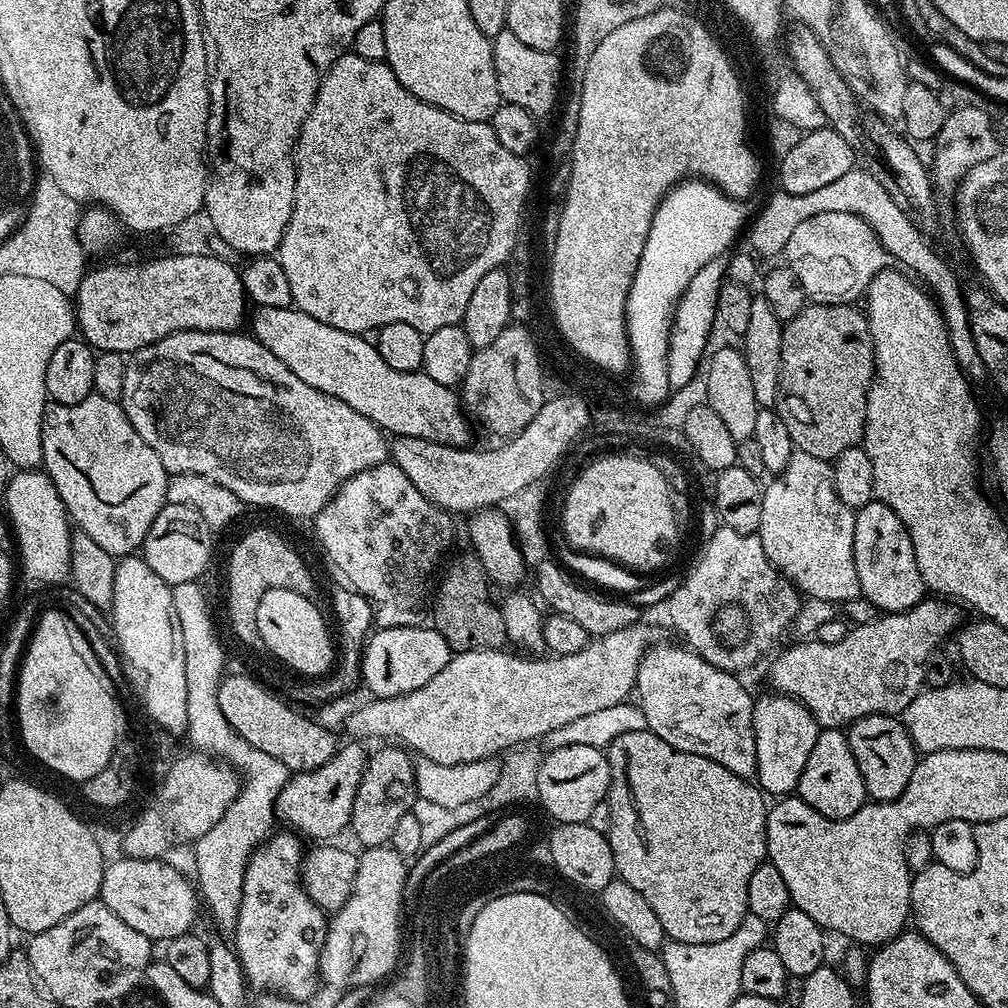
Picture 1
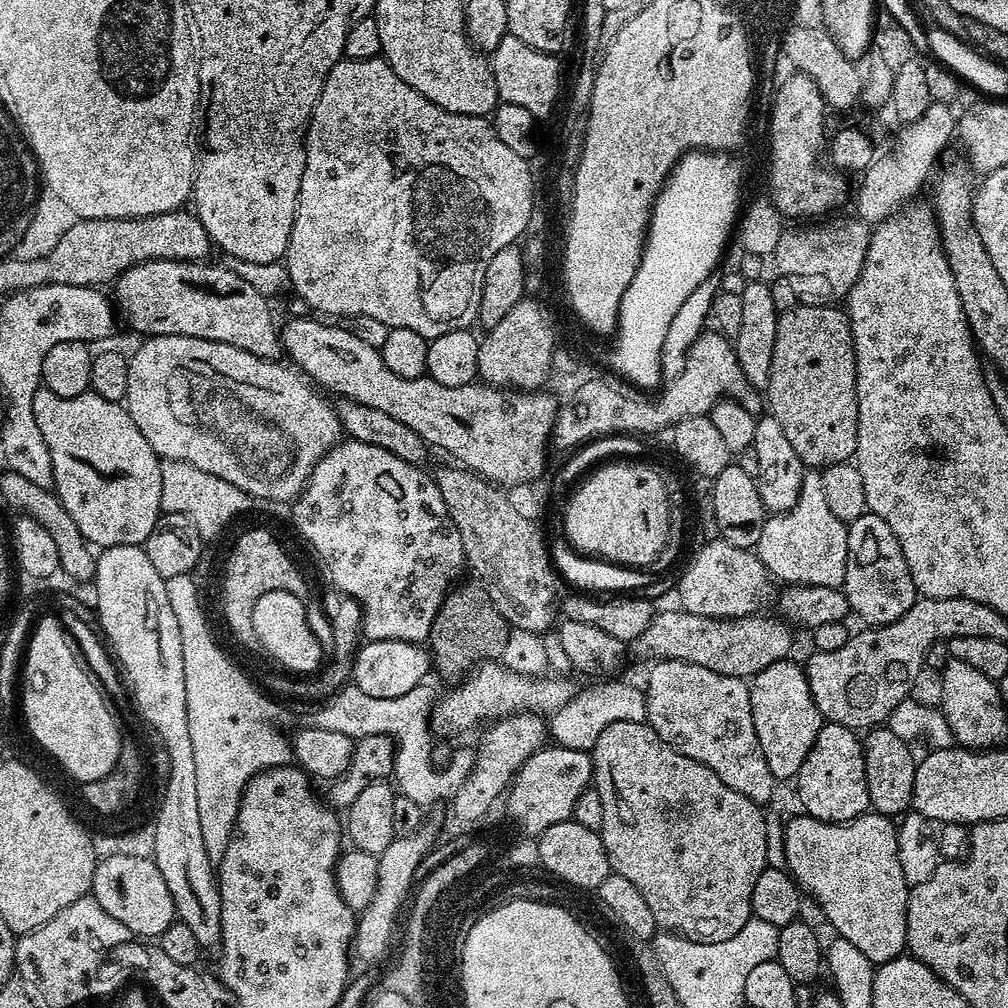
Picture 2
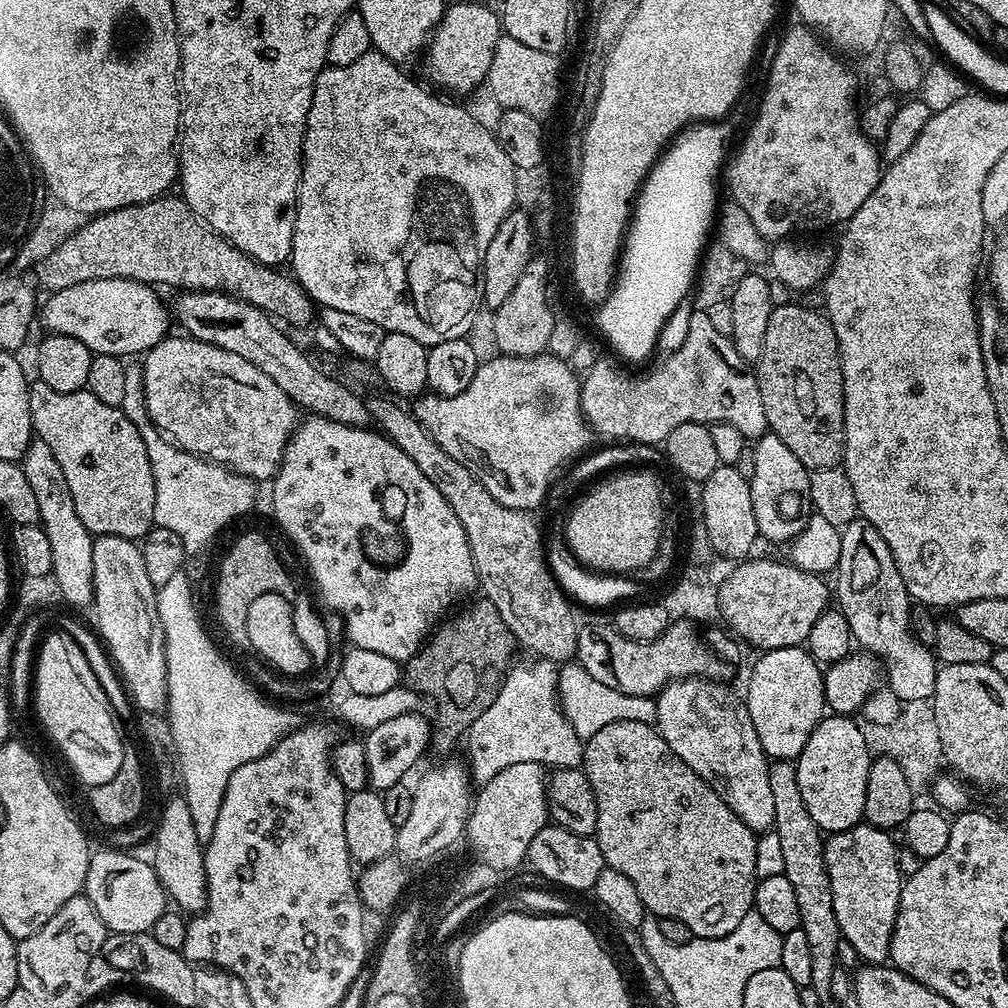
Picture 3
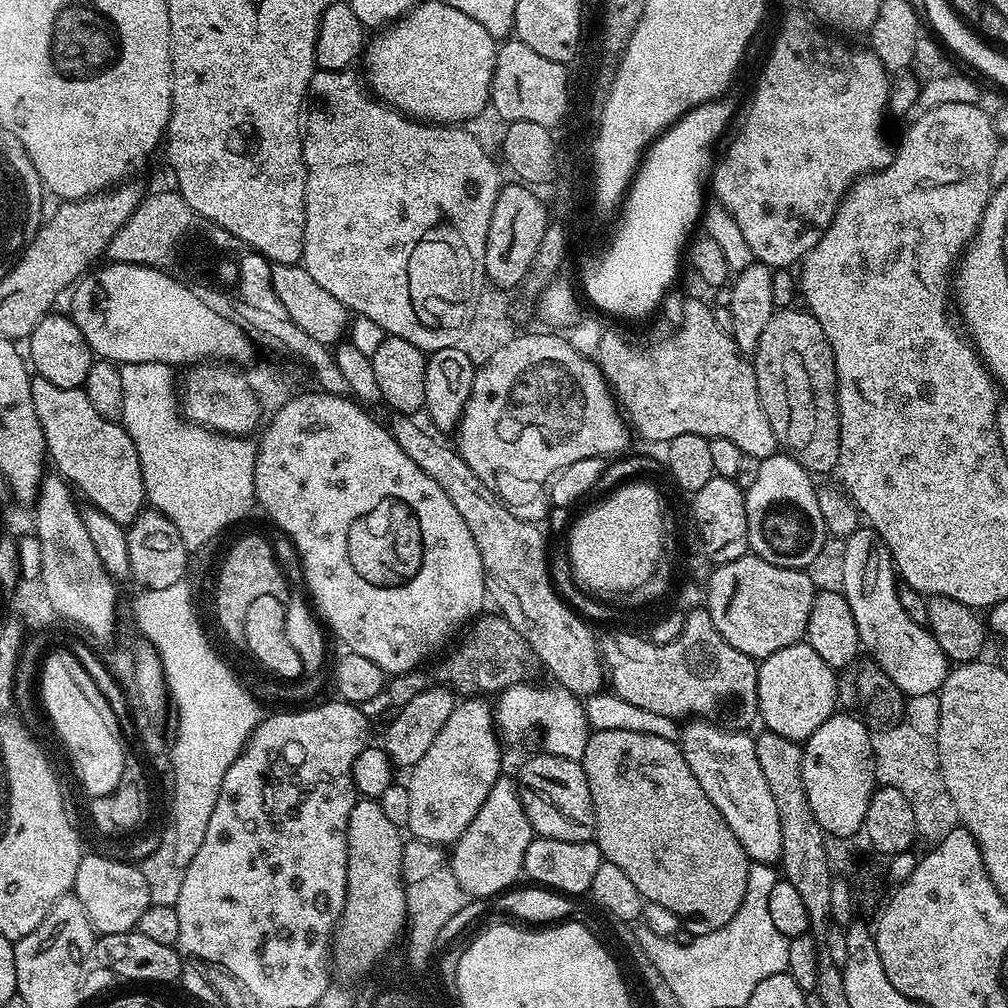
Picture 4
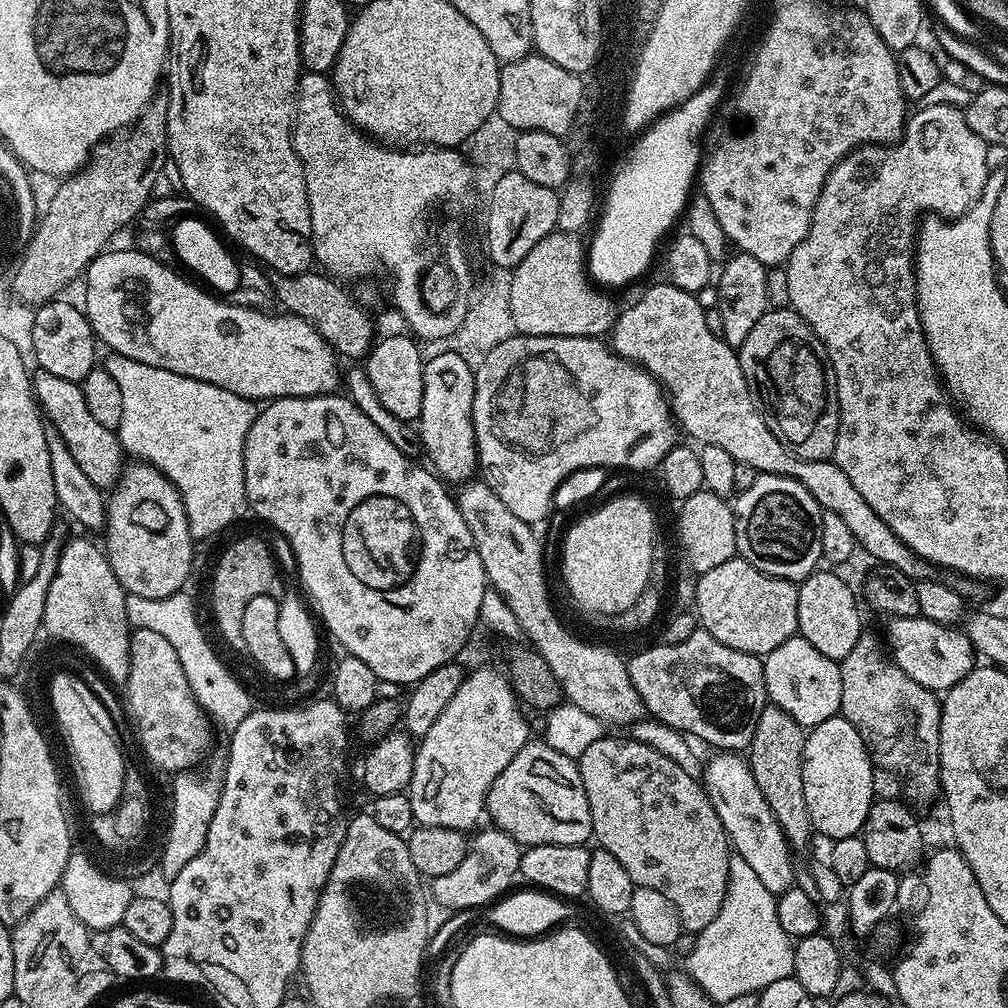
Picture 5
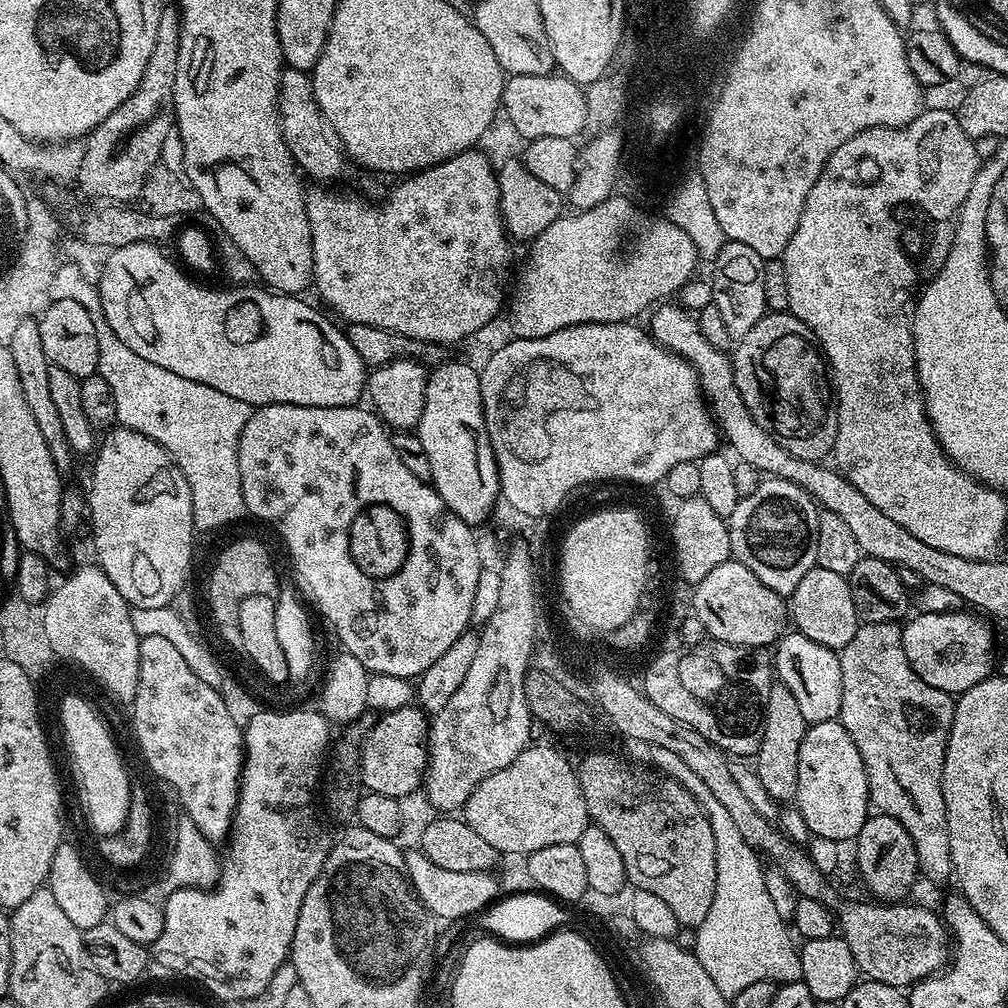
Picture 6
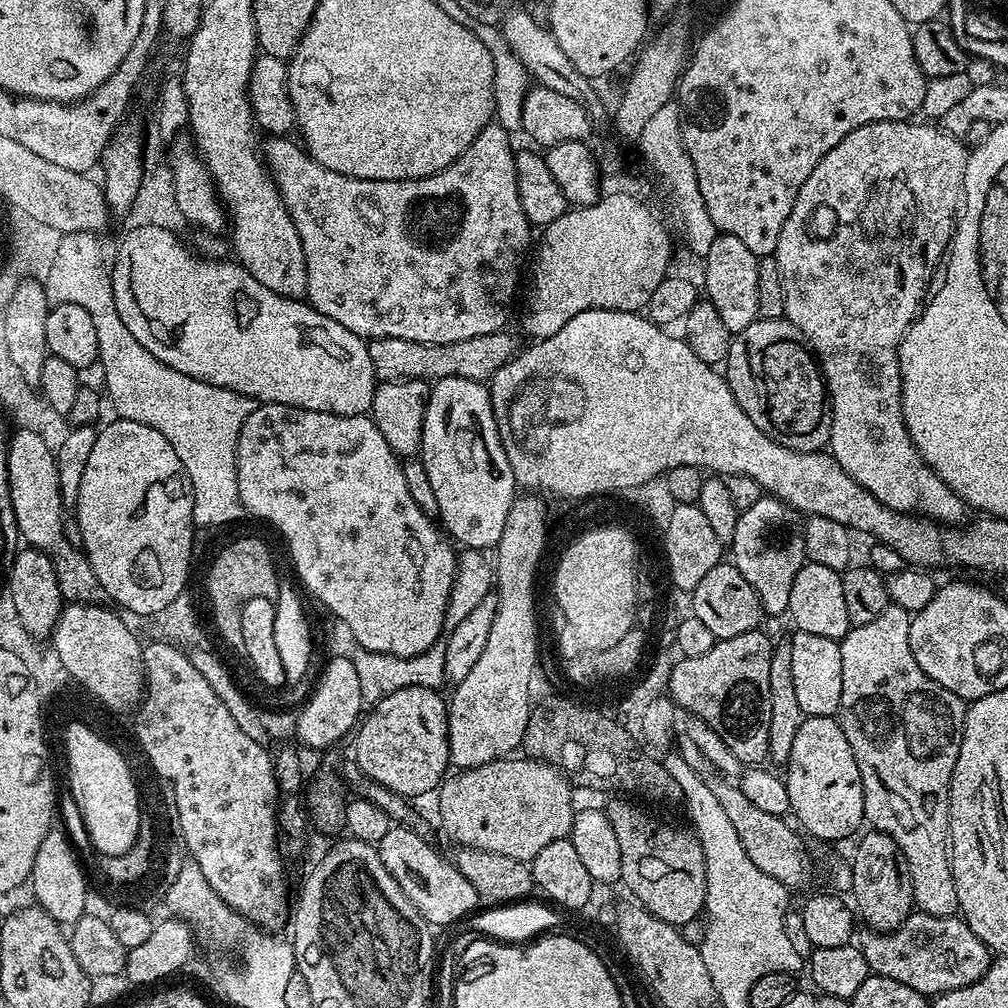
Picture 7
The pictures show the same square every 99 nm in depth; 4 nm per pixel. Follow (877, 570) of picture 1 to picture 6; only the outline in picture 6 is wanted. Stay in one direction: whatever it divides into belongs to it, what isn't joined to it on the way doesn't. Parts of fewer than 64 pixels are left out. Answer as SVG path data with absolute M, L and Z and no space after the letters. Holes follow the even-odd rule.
M968 610L920 612L914 616L902 628L904 649L914 674L918 674L922 682L930 682L930 686L943 692L959 694L970 690L970 686L978 686L978 682L993 675L996 644L992 641L987 619Z

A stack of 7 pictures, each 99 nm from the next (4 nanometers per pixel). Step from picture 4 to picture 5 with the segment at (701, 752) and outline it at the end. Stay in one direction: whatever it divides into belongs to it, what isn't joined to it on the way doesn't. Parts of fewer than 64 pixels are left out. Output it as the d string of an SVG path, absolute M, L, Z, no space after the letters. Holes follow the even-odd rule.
M721 751L702 768L702 783L710 802L728 835L728 843L735 855L746 858L750 870L761 879L762 886L778 897L795 887L792 849L789 847L769 803L754 781L751 766L743 755Z

